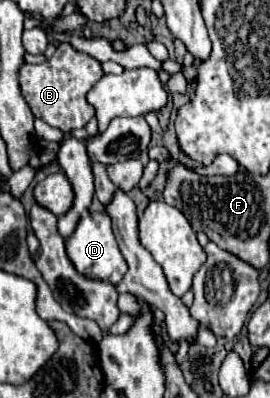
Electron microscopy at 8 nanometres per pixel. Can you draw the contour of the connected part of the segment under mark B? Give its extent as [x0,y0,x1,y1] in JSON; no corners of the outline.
[19,43,103,131]

